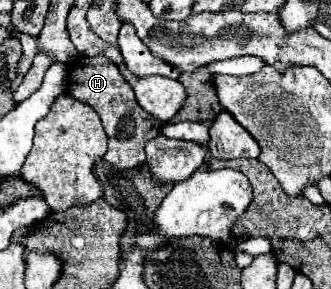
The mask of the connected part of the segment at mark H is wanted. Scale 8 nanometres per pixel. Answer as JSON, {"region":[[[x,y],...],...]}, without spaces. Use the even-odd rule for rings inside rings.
{"region":[[[77,56],[75,60],[67,62],[67,72],[69,72],[67,94],[83,104],[89,104],[101,116],[103,128],[109,136],[109,148],[103,158],[119,170],[127,170],[127,168],[145,164],[143,148],[149,140],[153,140],[155,136],[161,134],[163,122],[157,120],[155,116],[151,116],[149,112],[145,112],[137,104],[135,94],[133,94],[131,86],[125,82],[125,78],[121,76],[117,64],[113,64],[105,56],[93,56],[93,58]]]}

